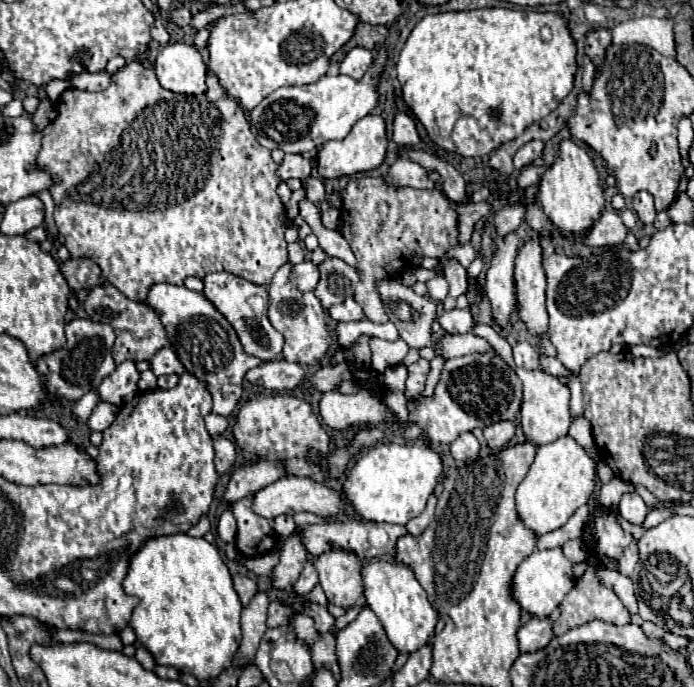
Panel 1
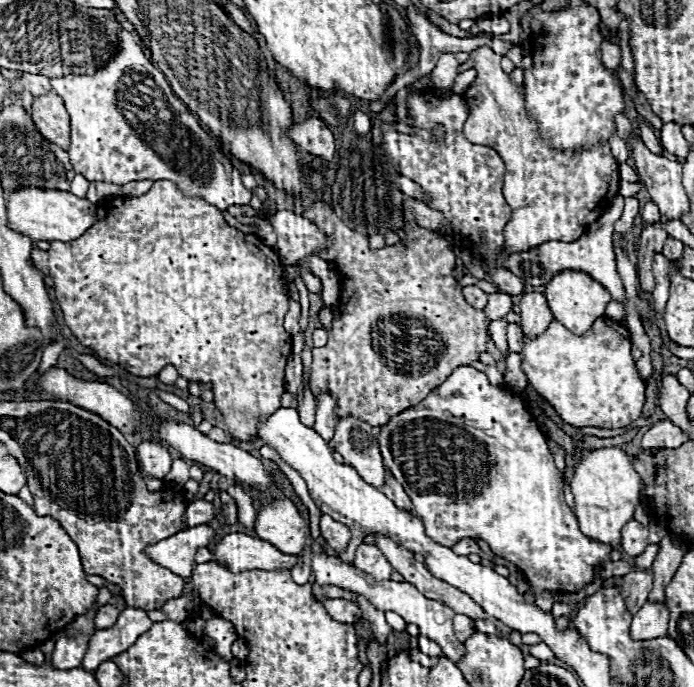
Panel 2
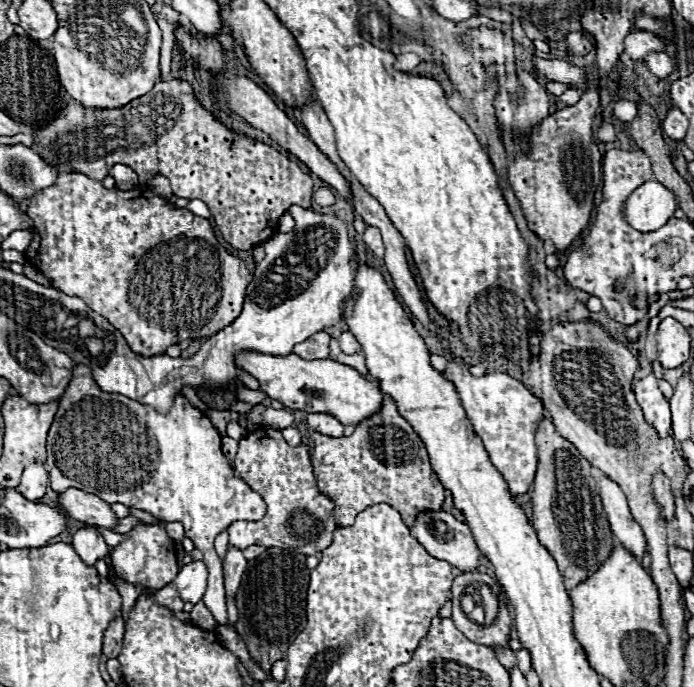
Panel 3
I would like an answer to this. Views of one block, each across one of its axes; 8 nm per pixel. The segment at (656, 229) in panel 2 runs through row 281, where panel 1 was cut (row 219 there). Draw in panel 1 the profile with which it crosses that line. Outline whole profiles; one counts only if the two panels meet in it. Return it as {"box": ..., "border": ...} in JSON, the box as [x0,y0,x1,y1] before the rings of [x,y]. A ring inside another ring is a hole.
{"box":[632,192,656,224],"border":[[[638,192],[638,194],[632,198],[632,210],[638,214],[638,218],[640,218],[644,224],[652,224],[652,222],[654,222],[654,216],[656,216],[654,198],[652,198],[648,192]]]}

